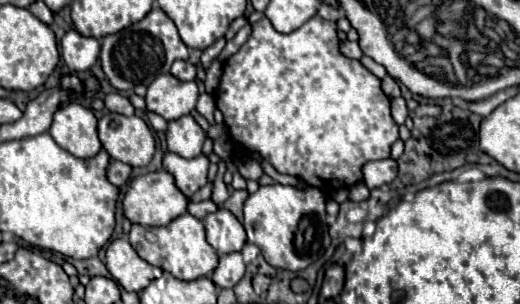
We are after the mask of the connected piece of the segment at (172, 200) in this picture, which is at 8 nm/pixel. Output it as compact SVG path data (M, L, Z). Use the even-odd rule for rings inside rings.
M164 170L148 172L148 174L132 178L128 184L128 190L124 192L124 198L122 198L124 216L132 224L150 226L150 228L166 226L168 222L172 222L174 218L184 214L186 206L188 206L188 198L180 196L180 192L176 192L176 184L174 184L172 176L168 176L168 172L164 172Z

